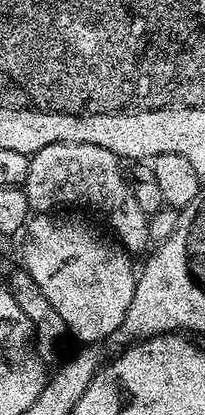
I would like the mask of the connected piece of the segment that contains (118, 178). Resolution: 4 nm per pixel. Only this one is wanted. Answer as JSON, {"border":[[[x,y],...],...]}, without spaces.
{"border":[[[53,143],[44,145],[35,155],[30,156],[28,165],[28,177],[25,181],[26,196],[30,202],[30,210],[34,213],[54,213],[58,207],[87,207],[90,211],[102,215],[102,219],[111,227],[113,238],[121,243],[127,251],[137,253],[145,252],[146,246],[151,246],[149,235],[150,220],[144,213],[140,201],[136,201],[131,180],[126,180],[122,172],[123,160],[116,153],[104,149],[100,145],[88,145],[87,143]]]}

